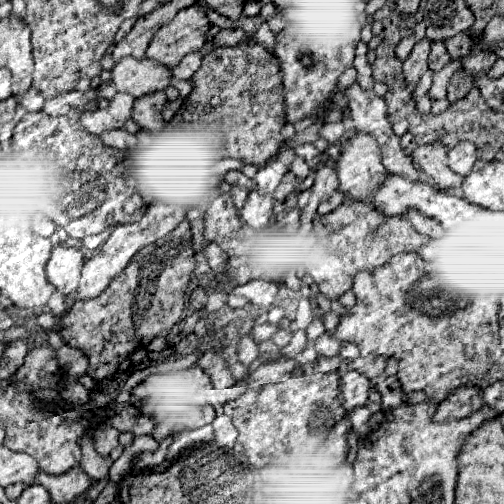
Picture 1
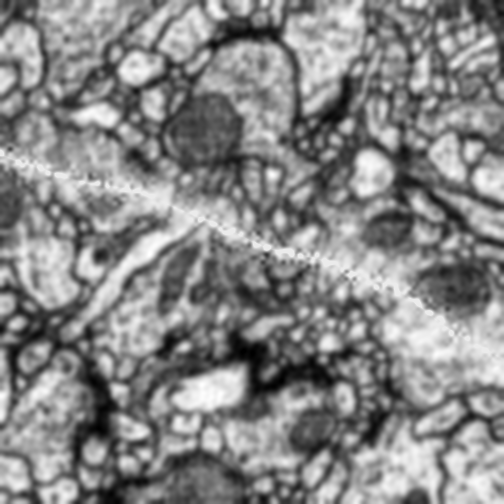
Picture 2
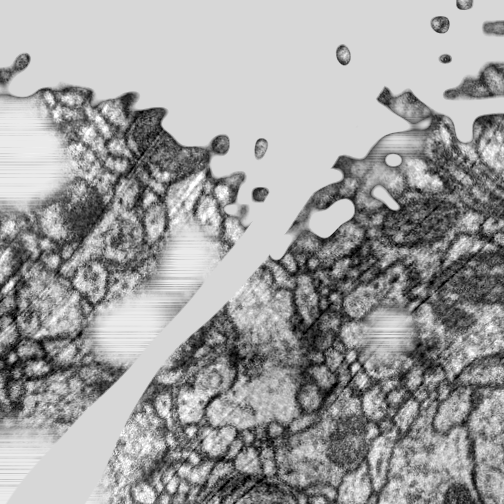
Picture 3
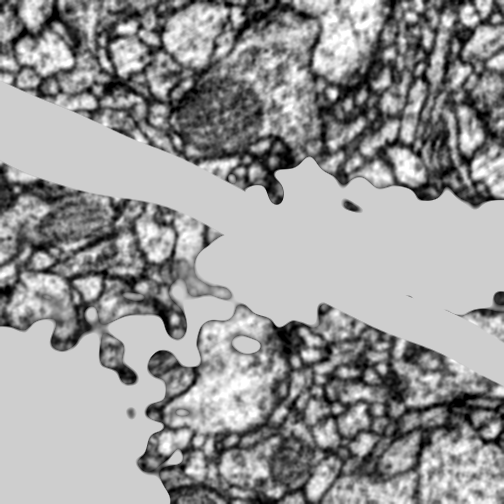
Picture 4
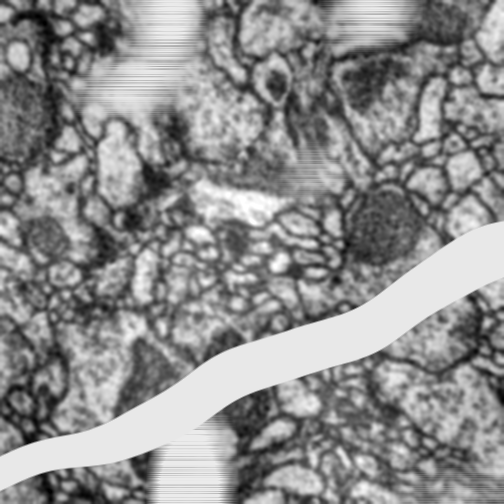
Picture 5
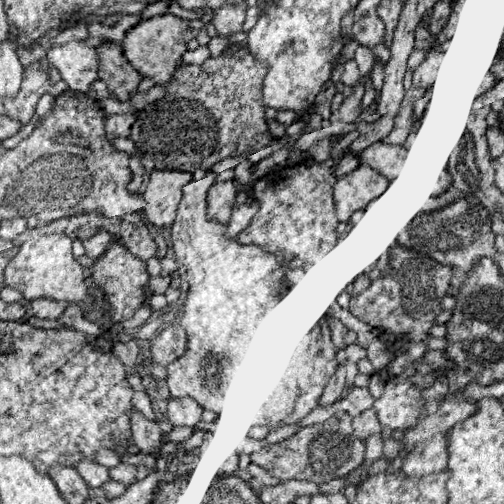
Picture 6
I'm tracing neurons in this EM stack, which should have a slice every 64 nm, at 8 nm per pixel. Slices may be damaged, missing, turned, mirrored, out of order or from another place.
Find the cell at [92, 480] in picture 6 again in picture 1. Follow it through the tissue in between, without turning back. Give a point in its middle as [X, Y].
[97, 468]

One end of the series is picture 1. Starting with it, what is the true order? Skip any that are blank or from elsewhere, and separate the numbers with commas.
1, 2, 5, 3, 4, 6

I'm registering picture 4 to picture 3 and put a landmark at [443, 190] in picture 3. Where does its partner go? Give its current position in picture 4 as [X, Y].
[430, 193]

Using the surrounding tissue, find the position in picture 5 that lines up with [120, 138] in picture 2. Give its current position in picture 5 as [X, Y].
[401, 143]

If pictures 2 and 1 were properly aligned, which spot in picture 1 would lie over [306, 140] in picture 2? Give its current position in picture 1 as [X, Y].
[297, 145]

